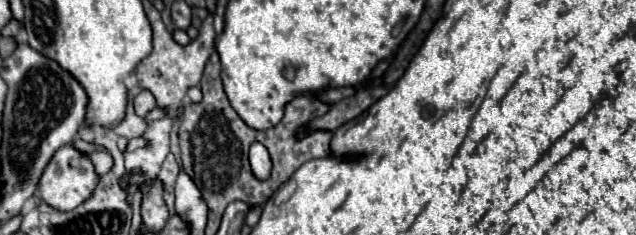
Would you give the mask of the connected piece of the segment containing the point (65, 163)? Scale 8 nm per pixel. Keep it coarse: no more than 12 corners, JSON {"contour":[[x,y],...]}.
{"contour":[[72,144],[50,160],[38,190],[66,212],[94,192],[92,162]]}

